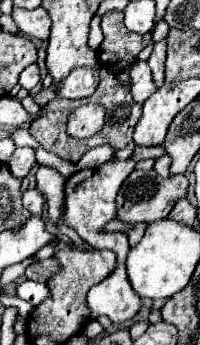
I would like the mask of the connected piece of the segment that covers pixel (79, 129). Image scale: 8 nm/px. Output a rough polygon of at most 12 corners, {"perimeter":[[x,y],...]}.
{"perimeter":[[86,103],[70,113],[66,133],[86,139],[102,131],[104,107]]}

